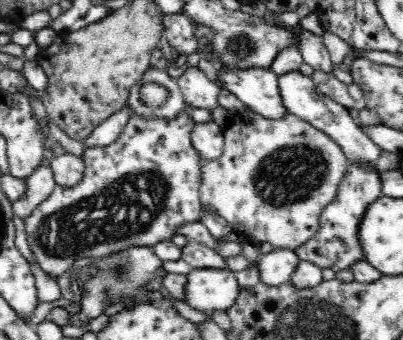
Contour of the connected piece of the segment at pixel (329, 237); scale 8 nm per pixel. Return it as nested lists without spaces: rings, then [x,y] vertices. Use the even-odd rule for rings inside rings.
[[[346,156],[344,172],[336,196],[322,209],[316,234],[294,250],[298,260],[312,262],[321,269],[344,270],[350,268],[352,262],[363,259],[362,247],[358,243],[358,224],[364,216],[366,206],[382,196],[382,177],[376,167],[369,166],[365,162],[358,164]]]

